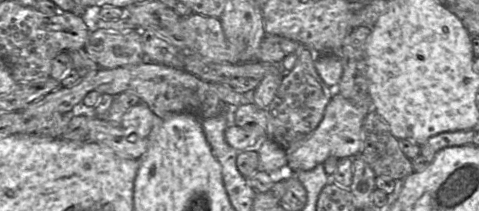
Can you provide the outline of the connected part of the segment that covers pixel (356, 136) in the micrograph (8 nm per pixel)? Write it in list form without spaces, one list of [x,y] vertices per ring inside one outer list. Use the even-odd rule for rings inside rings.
[[[339,93],[333,96],[326,107],[323,119],[318,127],[304,140],[301,140],[286,150],[288,169],[292,173],[309,171],[322,164],[331,156],[353,158],[363,150],[363,122],[366,115],[373,110],[372,100],[368,93],[366,104],[357,106]]]

